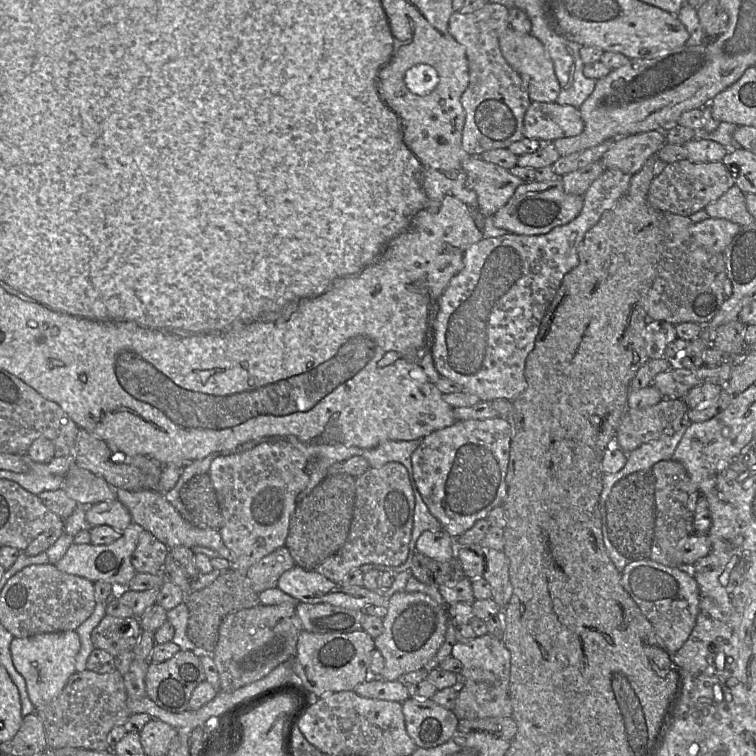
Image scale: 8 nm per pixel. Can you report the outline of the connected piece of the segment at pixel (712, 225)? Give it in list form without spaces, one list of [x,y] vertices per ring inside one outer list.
[[[708,218],[696,222],[691,228],[692,237],[709,252],[723,252],[739,232],[738,224],[726,219]]]

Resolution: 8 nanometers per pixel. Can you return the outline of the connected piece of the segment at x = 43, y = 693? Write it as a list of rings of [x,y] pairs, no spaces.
[[[75,630],[14,637],[10,645],[12,661],[25,679],[28,696],[36,709],[48,704],[61,693],[76,672],[76,658],[80,648],[80,636]]]

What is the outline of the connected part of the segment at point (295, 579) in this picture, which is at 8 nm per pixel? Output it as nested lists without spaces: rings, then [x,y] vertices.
[[[296,565],[279,577],[277,588],[299,603],[327,603],[351,610],[363,610],[373,605],[387,606],[389,601],[389,597],[379,591],[370,591],[364,587],[343,587],[316,571]]]

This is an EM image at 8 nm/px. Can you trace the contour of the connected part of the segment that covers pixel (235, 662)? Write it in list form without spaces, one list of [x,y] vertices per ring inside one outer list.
[[[259,604],[226,615],[211,654],[219,673],[218,693],[230,692],[260,680],[294,657],[301,632],[301,622],[292,605]]]

